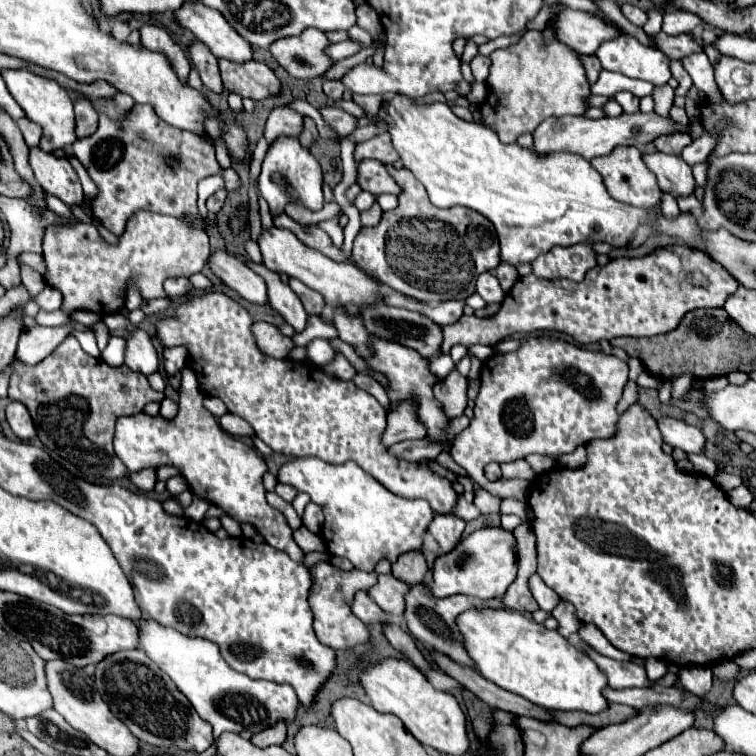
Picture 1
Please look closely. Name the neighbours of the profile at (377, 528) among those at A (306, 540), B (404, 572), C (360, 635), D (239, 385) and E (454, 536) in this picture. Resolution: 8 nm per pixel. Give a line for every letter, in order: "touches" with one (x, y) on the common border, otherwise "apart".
A: touches (324, 542)
B: touches (405, 553)
C: touches (363, 570)
D: touches (370, 475)
E: touches (430, 522)

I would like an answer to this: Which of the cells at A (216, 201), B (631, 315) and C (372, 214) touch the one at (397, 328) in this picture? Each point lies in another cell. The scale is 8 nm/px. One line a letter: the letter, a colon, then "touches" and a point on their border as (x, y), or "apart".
A: apart
B: touches (442, 340)
C: apart

